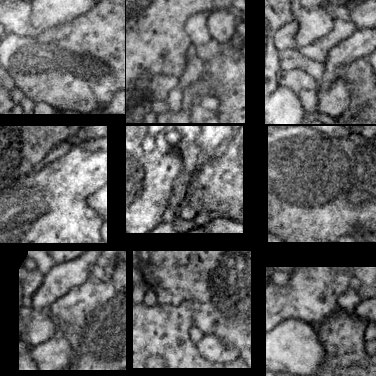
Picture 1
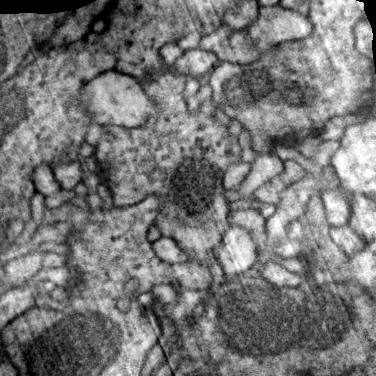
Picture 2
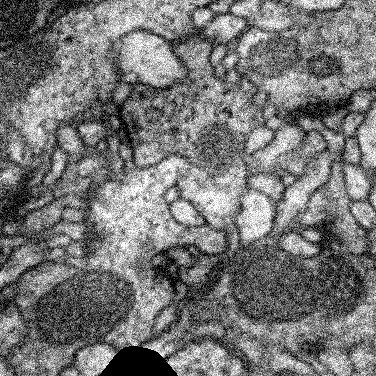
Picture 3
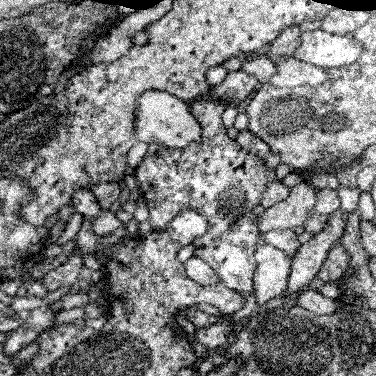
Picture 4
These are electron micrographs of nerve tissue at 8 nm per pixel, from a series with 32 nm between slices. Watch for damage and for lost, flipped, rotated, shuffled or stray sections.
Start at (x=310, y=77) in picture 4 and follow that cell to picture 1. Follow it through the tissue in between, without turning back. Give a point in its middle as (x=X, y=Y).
(x=14, y=16)

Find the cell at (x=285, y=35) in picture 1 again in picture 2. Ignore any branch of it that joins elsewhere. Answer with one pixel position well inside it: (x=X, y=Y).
(x=237, y=172)

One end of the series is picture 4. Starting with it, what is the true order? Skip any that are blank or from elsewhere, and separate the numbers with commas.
4, 3, 2, 1

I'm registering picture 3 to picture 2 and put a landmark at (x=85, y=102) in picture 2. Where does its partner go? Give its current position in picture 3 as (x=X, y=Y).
(x=112, y=59)

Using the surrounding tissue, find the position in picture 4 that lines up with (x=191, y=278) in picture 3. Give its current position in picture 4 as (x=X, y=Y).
(x=207, y=336)

